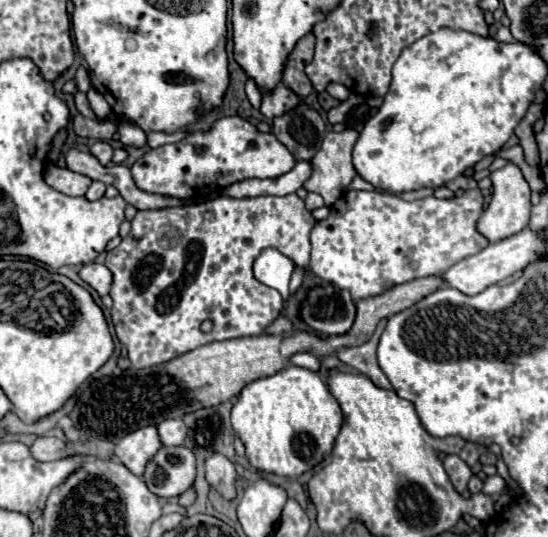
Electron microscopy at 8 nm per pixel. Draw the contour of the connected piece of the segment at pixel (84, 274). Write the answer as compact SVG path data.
M93 262L93 264L85 264L81 266L79 270L79 276L99 294L99 296L105 296L111 288L111 272L105 264L99 264L99 262Z

